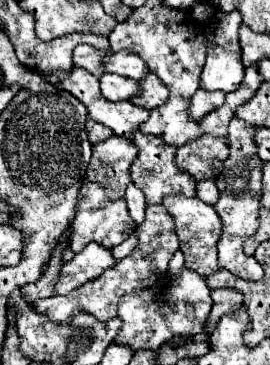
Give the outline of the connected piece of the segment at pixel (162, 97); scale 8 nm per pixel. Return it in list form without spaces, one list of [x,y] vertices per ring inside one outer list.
[[[148,73],[142,81],[140,81],[140,87],[142,87],[142,95],[140,97],[134,97],[132,103],[138,105],[138,107],[144,107],[144,109],[156,109],[160,105],[164,105],[168,101],[168,87],[154,75],[154,73]]]

